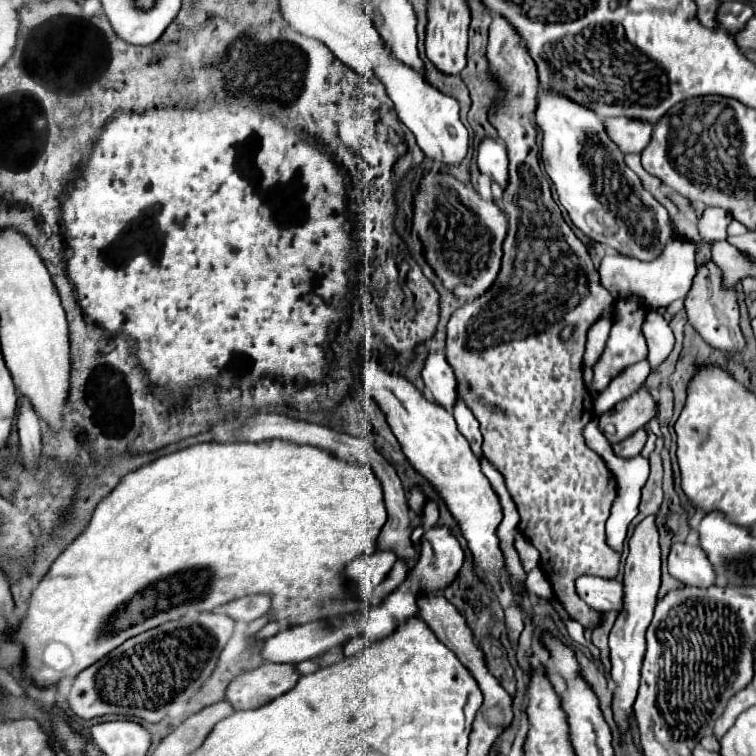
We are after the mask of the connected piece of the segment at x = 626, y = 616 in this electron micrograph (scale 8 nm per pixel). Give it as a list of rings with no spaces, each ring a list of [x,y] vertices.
[[[656,514],[646,516],[634,530],[628,546],[630,554],[626,558],[624,568],[624,608],[618,614],[618,620],[610,632],[610,660],[612,660],[612,710],[614,710],[614,722],[618,724],[620,734],[630,732],[630,714],[632,704],[636,700],[638,682],[640,682],[640,666],[646,650],[646,628],[652,620],[654,604],[658,600],[658,588],[660,588],[660,546],[658,546],[658,526],[656,526]]]

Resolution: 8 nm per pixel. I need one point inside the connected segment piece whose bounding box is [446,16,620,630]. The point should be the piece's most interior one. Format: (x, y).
(530, 399)

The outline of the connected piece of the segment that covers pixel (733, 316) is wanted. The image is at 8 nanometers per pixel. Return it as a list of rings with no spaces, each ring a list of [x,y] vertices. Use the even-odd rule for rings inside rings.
[[[708,260],[702,264],[696,272],[694,284],[684,300],[684,308],[688,314],[688,322],[694,326],[694,330],[704,338],[704,342],[710,344],[710,348],[734,356],[740,354],[746,348],[746,338],[740,330],[740,310],[738,310],[738,292],[736,288],[724,290],[722,286],[722,274],[720,268],[714,264],[714,260]]]

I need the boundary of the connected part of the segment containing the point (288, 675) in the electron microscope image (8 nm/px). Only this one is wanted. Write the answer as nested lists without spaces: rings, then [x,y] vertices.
[[[262,664],[256,670],[236,676],[226,690],[234,710],[260,708],[294,688],[300,674],[292,664]]]

